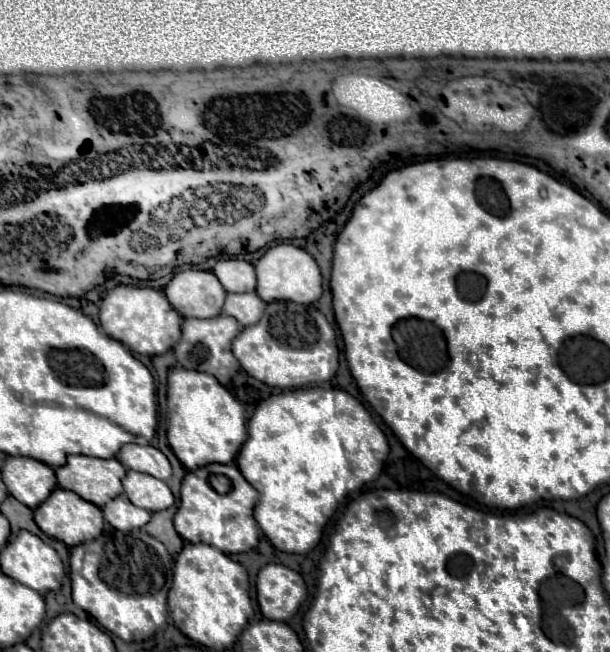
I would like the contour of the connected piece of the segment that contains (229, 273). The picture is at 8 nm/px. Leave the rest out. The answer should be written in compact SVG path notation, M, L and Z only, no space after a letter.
M220 260L212 272L216 274L226 292L244 294L254 292L256 288L254 266L244 260Z

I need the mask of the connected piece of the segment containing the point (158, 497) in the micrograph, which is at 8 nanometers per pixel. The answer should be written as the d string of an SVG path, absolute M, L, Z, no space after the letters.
M128 470L126 478L122 480L122 486L124 486L124 492L130 498L130 502L148 512L166 510L174 504L174 496L172 496L168 484L158 478Z

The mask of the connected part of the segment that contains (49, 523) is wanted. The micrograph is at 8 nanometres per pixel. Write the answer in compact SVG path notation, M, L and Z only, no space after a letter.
M56 488L36 510L34 510L34 520L38 528L48 534L50 538L56 538L64 542L66 546L78 546L84 542L90 542L102 534L104 528L104 516L102 510L86 500L82 500L76 492Z

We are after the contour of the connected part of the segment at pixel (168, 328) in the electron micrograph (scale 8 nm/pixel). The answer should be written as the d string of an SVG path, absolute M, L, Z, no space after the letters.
M118 286L112 288L100 304L100 324L104 334L122 342L138 354L158 356L172 350L180 340L180 322L182 318L172 310L164 292L154 288Z

